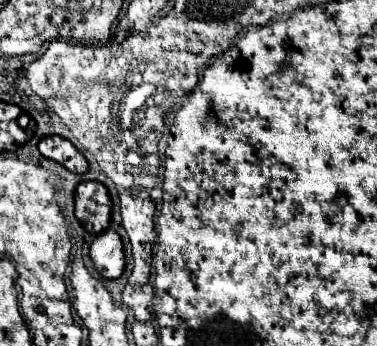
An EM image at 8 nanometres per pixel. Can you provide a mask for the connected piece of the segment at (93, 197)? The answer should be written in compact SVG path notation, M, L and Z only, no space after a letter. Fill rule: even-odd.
M84 181L76 187L76 217L82 223L82 227L98 235L108 229L110 225L110 193L108 189L98 181Z

